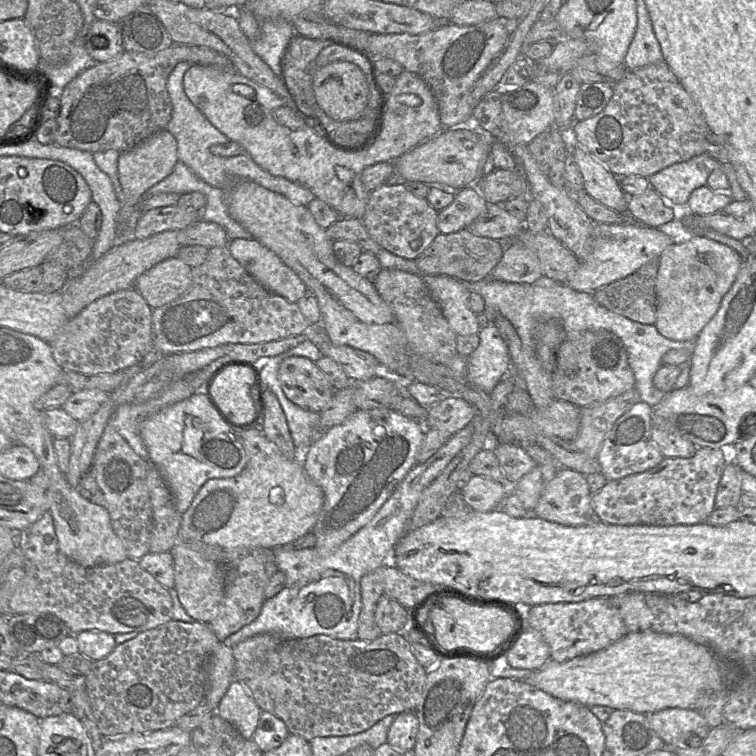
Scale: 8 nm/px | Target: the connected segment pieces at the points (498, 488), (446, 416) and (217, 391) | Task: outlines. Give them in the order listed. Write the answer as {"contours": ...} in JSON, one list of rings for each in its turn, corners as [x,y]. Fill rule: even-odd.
{"contours":[[[[473,475],[460,494],[471,510],[489,512],[501,506],[505,498],[505,487],[488,477]]],[[[446,397],[428,410],[424,423],[426,428],[434,428],[451,438],[467,426],[476,415],[476,410],[459,397]]],[[[234,365],[226,368],[213,381],[210,395],[221,411],[233,422],[252,420],[254,402],[251,385],[254,374],[247,366]]]]}

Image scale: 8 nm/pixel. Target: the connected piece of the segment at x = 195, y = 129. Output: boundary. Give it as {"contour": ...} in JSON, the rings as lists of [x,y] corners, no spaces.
{"contour":[[[189,62],[178,63],[167,81],[172,114],[165,130],[170,132],[177,142],[178,160],[184,163],[200,180],[213,187],[228,191],[240,181],[252,181],[269,191],[284,196],[294,204],[308,208],[309,203],[315,199],[315,196],[303,185],[270,174],[258,166],[246,153],[234,157],[219,157],[211,153],[212,146],[226,144],[229,139],[216,129],[186,96],[183,89],[183,77],[191,65]]]}

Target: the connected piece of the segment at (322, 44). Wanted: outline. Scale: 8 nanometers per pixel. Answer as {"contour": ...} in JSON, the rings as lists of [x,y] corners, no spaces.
{"contour":[[[296,34],[290,40],[281,58],[281,77],[295,103],[295,111],[302,116],[312,118],[311,120],[317,123],[321,122],[323,126],[327,126],[329,120],[340,122],[333,120],[320,109],[315,101],[312,88],[314,73],[318,68],[322,67],[317,66],[316,59],[323,49],[333,44],[336,43],[332,40],[311,39]]]}

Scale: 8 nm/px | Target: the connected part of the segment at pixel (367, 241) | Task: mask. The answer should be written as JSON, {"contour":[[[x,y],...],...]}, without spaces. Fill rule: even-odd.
{"contour":[[[340,218],[326,229],[326,233],[333,241],[352,241],[357,243],[363,251],[368,251],[373,254],[383,249],[371,237],[363,222],[357,218]]]}

